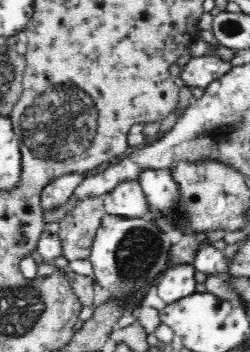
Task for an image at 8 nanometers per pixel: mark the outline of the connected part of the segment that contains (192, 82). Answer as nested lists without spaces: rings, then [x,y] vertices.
[[[203,55],[203,57],[192,57],[180,69],[180,82],[187,87],[199,86],[204,89],[207,84],[225,72],[231,67],[231,61],[221,59],[217,55]]]

